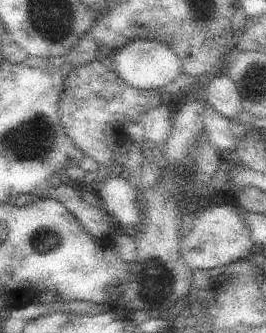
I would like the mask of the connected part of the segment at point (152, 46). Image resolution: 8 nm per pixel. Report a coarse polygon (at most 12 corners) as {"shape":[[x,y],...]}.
{"shape":[[139,38],[113,55],[129,85],[160,91],[182,73],[162,41]]}

